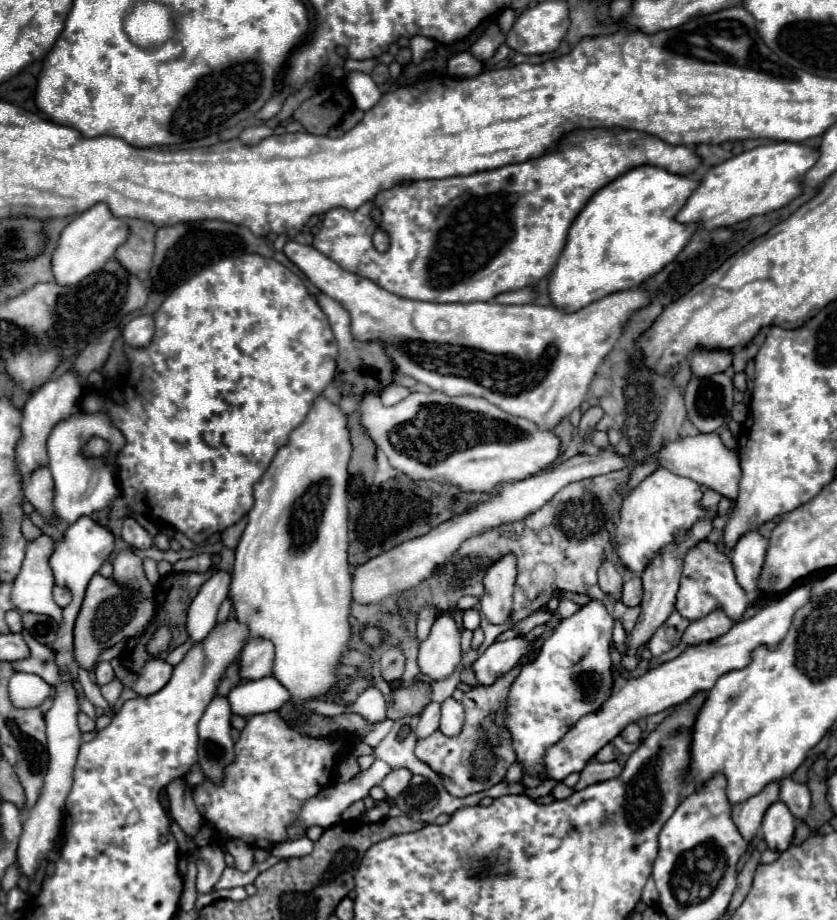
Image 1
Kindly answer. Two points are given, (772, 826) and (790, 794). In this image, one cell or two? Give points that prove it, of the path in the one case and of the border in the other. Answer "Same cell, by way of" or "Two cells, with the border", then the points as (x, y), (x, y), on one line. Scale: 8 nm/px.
Two cells, with the border (778, 800), (781, 801), (781, 803), (784, 803), (789, 808), (789, 811), (794, 815), (794, 818), (798, 820)

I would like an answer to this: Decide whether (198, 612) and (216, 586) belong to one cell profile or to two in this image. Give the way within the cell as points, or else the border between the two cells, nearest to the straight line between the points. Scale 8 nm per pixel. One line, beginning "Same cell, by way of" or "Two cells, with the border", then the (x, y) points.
Same cell, by way of (209, 591)

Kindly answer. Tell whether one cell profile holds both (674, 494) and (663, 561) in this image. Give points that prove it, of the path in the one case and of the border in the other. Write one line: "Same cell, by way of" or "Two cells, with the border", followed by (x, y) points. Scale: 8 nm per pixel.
Two cells, with the border (640, 574), (665, 545), (671, 543), (679, 533), (690, 529), (695, 521), (706, 517), (706, 511), (699, 507), (699, 501), (704, 492)

